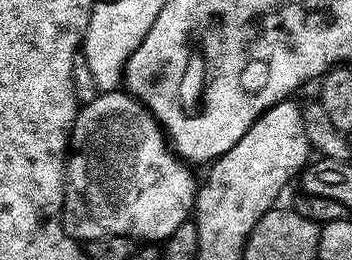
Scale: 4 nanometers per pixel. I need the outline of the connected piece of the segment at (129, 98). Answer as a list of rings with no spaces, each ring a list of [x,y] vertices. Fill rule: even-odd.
[[[102,93],[91,98],[92,109],[80,107],[72,122],[70,147],[73,153],[66,161],[68,188],[61,206],[64,230],[81,243],[110,235],[132,234],[144,238],[144,241],[167,240],[190,217],[194,181],[192,185],[192,173],[187,169],[189,166],[172,151],[159,122],[131,93]]]

